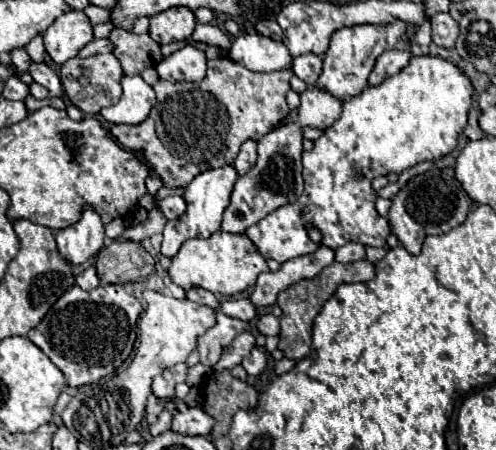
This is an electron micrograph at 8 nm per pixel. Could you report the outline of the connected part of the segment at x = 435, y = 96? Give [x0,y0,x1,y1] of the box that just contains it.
[245,56,473,264]

